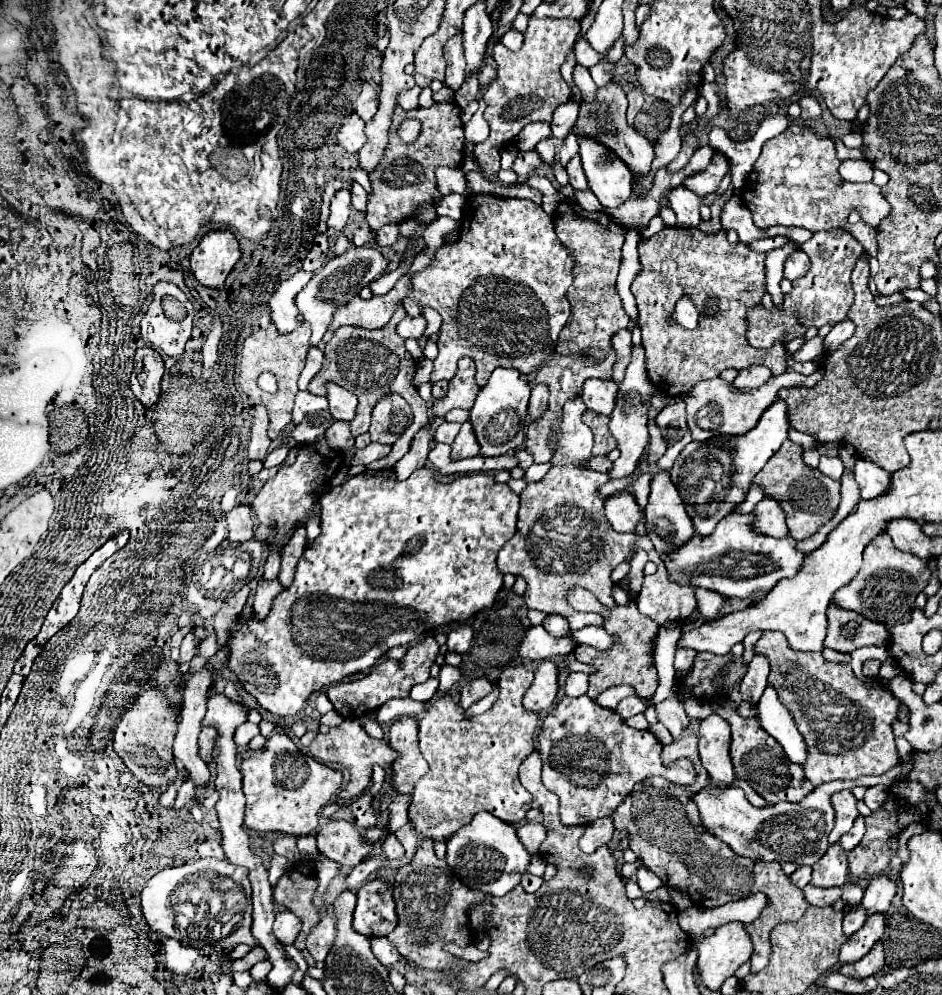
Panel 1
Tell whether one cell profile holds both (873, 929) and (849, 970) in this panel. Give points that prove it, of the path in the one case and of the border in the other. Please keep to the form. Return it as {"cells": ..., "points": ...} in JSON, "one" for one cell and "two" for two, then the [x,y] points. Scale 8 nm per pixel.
{"cells":"two","points":[[839,965],[846,965],[860,961],[863,957],[865,957],[865,955],[868,955],[871,952],[871,949],[873,949],[873,947],[881,940]]}

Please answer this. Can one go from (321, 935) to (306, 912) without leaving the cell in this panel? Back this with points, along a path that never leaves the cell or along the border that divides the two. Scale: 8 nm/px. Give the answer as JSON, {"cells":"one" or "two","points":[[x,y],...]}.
{"cells":"two","points":[[317,963],[311,957],[311,953],[307,951],[306,938],[318,925],[318,922],[320,922],[321,913]]}

